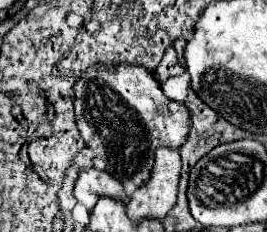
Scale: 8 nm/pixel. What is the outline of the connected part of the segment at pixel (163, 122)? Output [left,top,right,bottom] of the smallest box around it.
[74,66,190,188]

